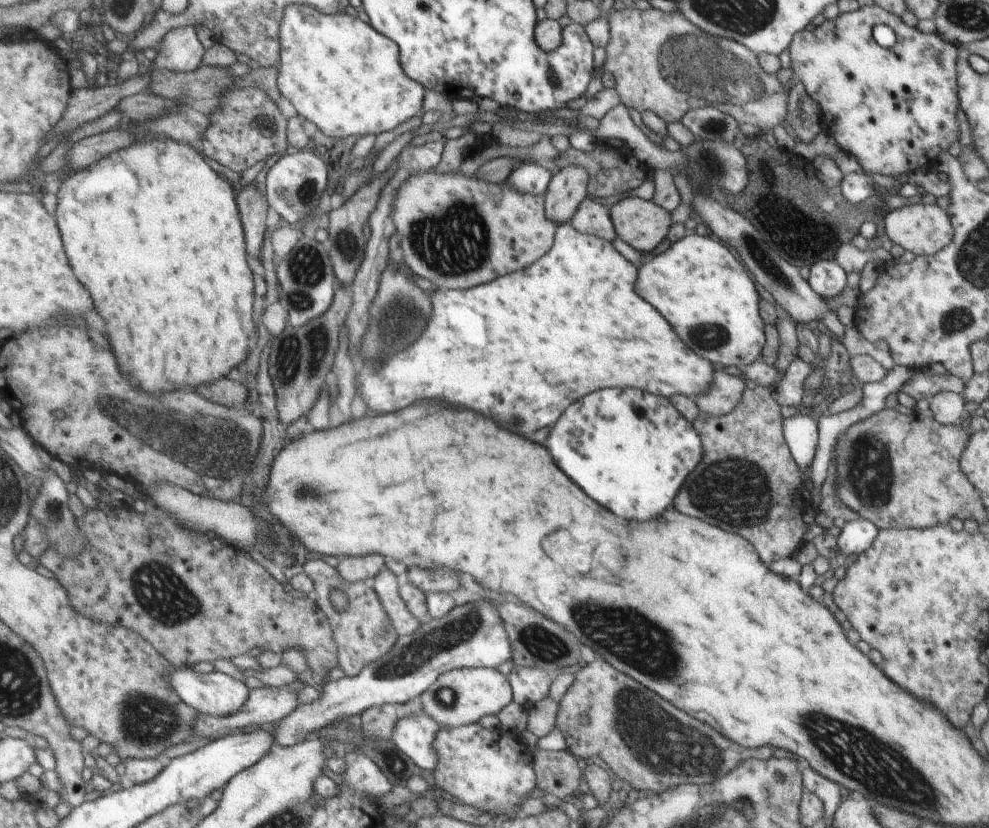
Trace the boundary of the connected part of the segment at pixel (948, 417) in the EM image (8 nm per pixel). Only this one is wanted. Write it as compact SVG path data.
M941 390L928 398L929 417L939 424L959 424L965 418L961 394Z

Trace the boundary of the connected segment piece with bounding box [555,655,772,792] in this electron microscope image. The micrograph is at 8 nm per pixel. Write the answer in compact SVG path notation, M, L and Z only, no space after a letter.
M597 655L593 662L575 669L574 676L573 682L558 703L556 713L555 727L561 733L565 747L577 760L599 758L621 782L628 782L633 790L661 792L671 785L707 785L728 774L729 770L736 768L742 761L766 761L772 757L772 751L765 746L749 749L723 738L712 727L693 720L685 712L677 710L675 706L644 688L635 679L617 671L601 656Z

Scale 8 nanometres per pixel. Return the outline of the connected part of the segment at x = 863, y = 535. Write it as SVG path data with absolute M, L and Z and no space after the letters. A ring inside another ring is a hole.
M864 517L857 520L845 521L836 537L836 551L833 555L855 555L861 554L877 534L878 528Z

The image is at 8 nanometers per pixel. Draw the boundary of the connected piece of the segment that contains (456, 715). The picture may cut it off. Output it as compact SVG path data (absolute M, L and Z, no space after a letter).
M462 667L440 675L419 698L424 714L438 726L460 726L504 709L512 702L512 688L495 667Z

